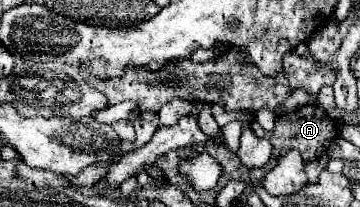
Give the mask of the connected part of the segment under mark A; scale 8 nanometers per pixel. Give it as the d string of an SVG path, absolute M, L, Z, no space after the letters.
M304 105L304 107L298 107L294 109L292 113L284 113L276 119L276 125L274 125L274 131L266 133L256 121L252 123L252 131L256 133L256 137L262 137L262 139L268 139L272 143L272 155L278 153L278 159L290 151L290 149L298 149L302 159L308 161L308 159L318 159L318 157L324 157L326 149L330 147L330 143L338 137L338 127L328 119L328 113L322 111L320 105Z

